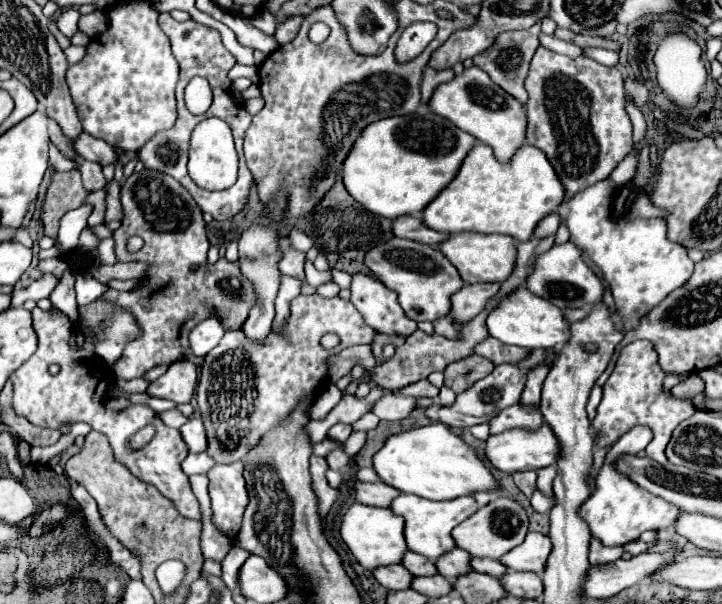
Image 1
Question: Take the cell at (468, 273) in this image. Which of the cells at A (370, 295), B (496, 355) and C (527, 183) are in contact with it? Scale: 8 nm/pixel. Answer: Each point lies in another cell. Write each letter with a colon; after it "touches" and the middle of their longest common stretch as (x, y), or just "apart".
A: apart
B: apart
C: touches (486, 234)

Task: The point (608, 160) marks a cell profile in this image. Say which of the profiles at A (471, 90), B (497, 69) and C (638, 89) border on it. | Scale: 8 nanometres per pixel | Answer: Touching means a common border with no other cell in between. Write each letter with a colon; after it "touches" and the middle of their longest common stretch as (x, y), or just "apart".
A: touches (526, 123)
B: touches (527, 74)
C: touches (624, 89)

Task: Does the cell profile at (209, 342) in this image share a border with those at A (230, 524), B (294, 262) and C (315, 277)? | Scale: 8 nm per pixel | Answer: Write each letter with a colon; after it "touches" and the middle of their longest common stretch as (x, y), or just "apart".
A: apart
B: apart
C: apart

